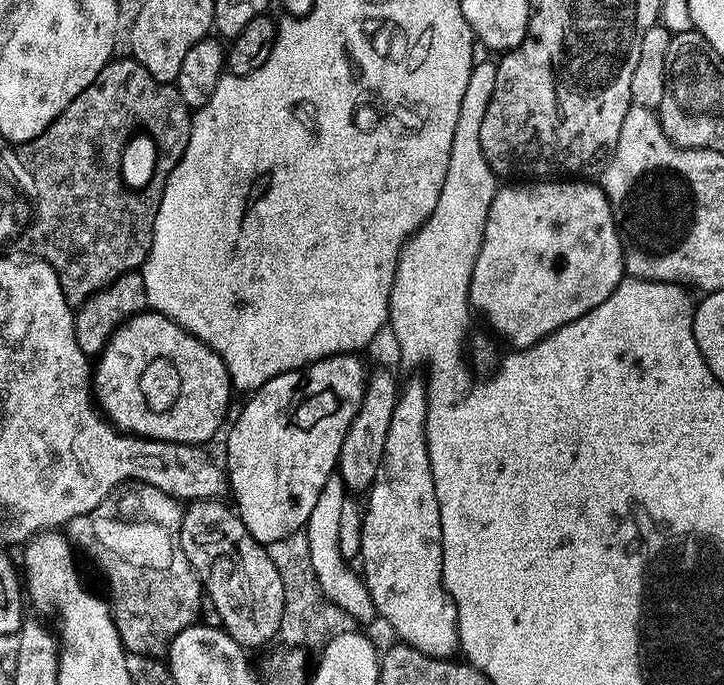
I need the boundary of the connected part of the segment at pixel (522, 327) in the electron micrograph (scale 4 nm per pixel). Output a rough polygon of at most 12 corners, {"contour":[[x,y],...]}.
{"contour":[[599,183],[497,187],[473,309],[519,350],[625,279]]}

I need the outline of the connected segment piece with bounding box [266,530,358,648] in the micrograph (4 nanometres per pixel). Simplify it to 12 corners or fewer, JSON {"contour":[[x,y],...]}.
{"contour":[[305,531],[267,546],[285,647],[323,647],[358,623],[318,588]]}

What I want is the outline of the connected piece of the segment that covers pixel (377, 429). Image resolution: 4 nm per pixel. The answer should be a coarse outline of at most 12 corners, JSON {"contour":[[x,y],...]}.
{"contour":[[367,373],[364,397],[342,442],[347,491],[367,493],[382,462],[401,385]]}

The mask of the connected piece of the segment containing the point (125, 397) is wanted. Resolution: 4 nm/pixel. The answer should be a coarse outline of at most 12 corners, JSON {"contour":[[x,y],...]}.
{"contour":[[161,312],[95,357],[95,403],[145,440],[207,445],[220,355]]}

